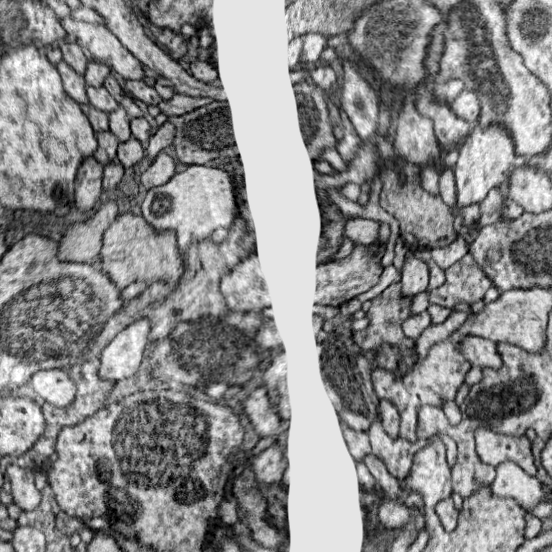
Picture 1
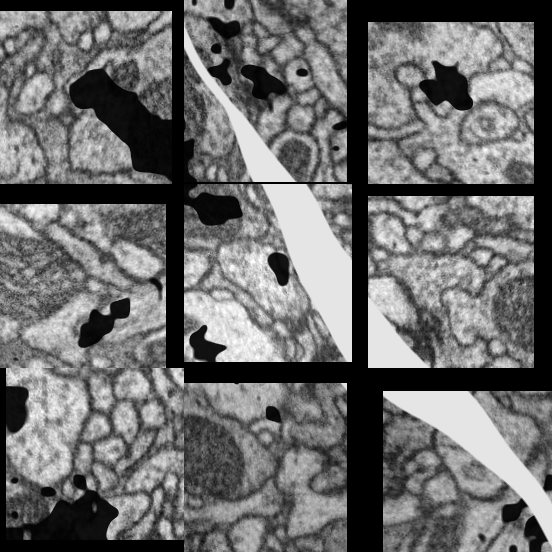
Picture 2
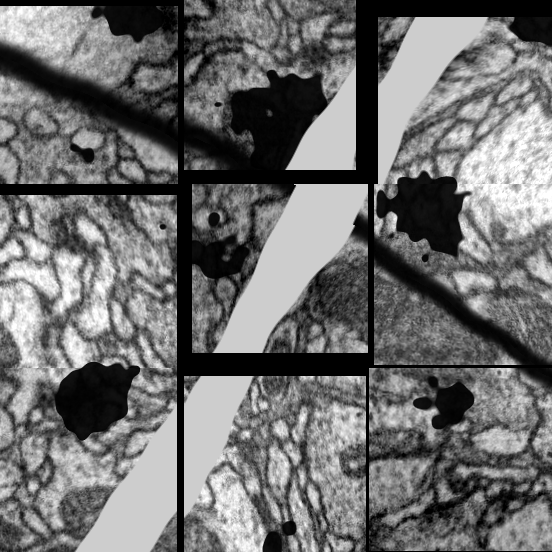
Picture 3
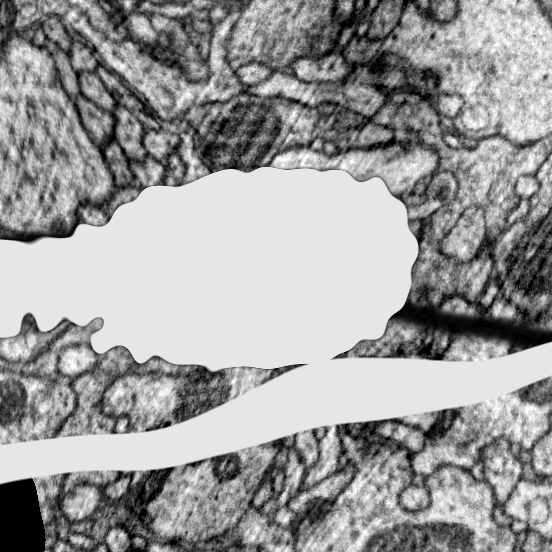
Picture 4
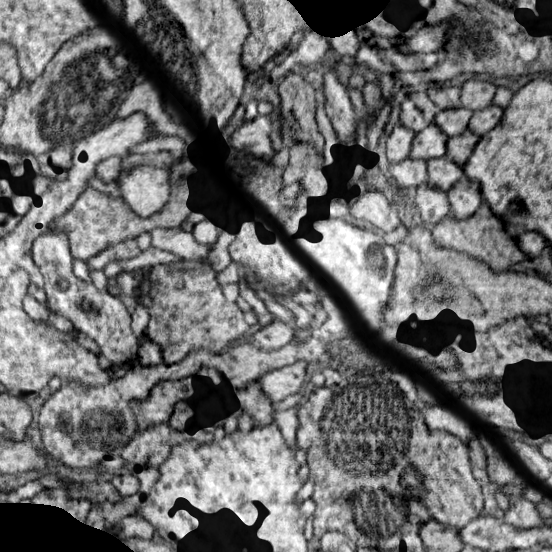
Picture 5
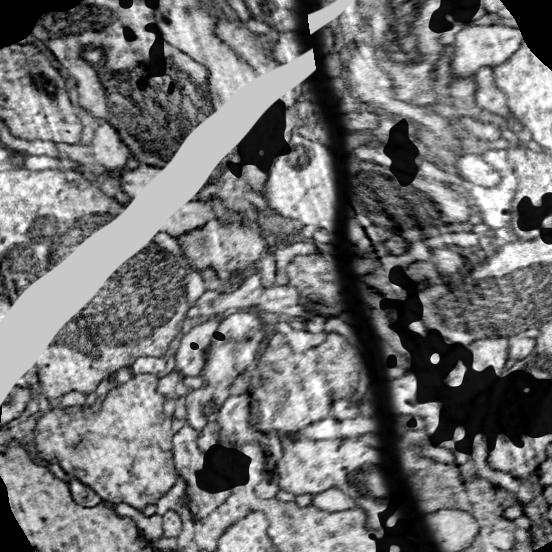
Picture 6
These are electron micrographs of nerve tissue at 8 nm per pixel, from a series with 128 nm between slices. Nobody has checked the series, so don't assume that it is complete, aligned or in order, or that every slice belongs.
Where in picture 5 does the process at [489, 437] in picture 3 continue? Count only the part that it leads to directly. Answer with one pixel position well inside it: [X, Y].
[521, 512]

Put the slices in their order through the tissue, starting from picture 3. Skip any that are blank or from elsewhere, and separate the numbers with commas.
3, 4, 2, 1, 6, 5

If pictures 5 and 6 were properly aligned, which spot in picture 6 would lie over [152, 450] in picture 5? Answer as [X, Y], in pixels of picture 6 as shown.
[189, 492]

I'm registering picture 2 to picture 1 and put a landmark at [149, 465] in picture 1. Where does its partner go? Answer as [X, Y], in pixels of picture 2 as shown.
[162, 98]

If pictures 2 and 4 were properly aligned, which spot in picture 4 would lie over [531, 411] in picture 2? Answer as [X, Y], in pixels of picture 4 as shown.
[516, 162]

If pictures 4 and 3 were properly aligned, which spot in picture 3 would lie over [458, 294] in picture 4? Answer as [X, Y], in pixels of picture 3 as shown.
[68, 248]

